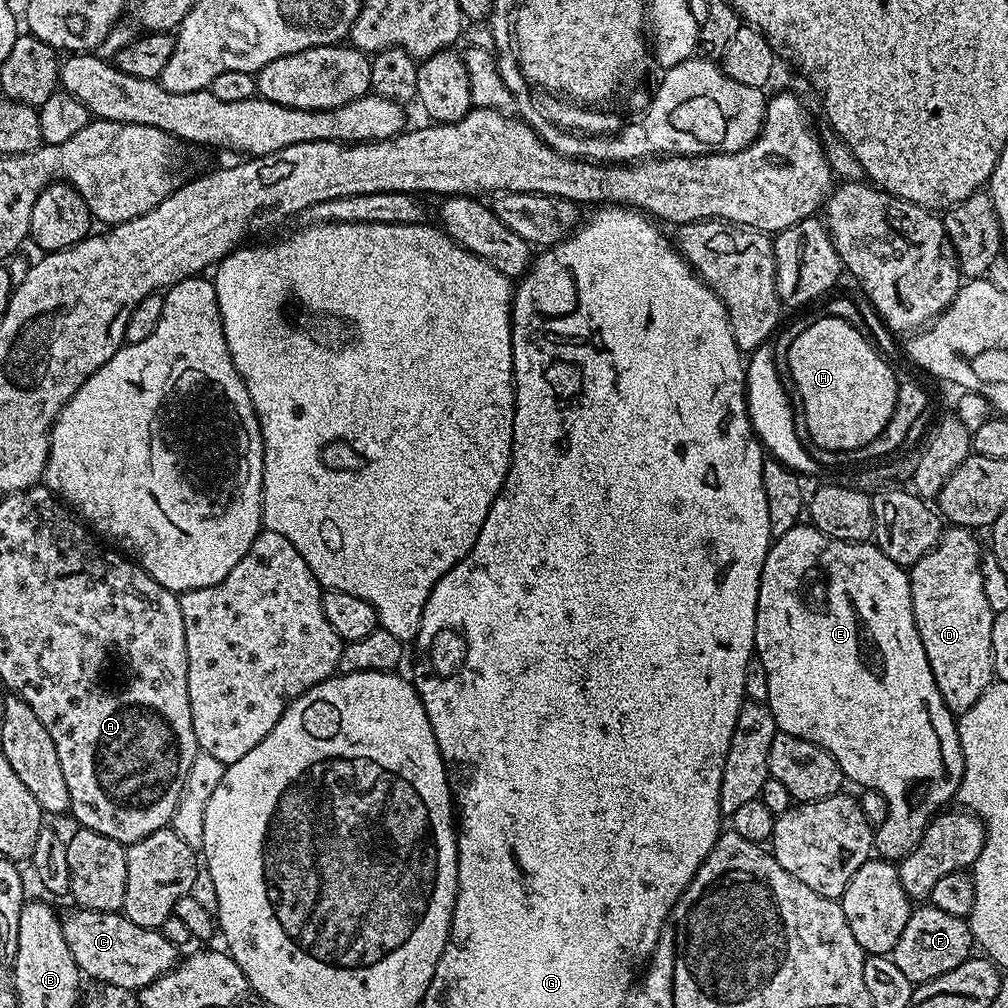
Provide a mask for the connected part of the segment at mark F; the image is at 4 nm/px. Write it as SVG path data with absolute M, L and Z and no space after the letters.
M928 902L923 906L913 907L906 922L906 930L902 930L902 938L898 938L890 955L898 970L902 970L902 974L906 974L913 985L919 986L926 980L933 980L954 970L973 955L972 948L974 949L974 941L967 919L946 914L946 910L938 910Z

